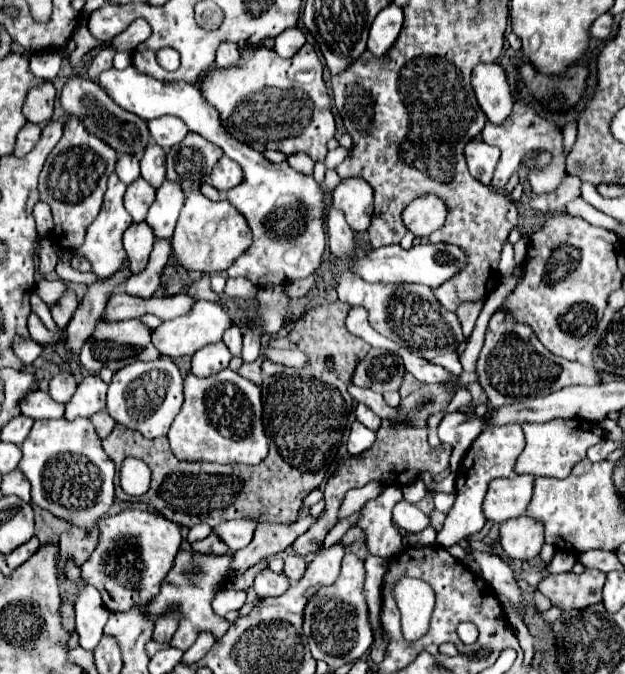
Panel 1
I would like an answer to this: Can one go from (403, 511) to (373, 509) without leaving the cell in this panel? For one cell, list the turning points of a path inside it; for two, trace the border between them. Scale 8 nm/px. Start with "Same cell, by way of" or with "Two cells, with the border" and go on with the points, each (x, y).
Two cells, with the border (404, 499), (400, 500), (400, 502), (398, 502), (393, 509), (393, 521), (395, 522), (395, 525), (404, 534)

